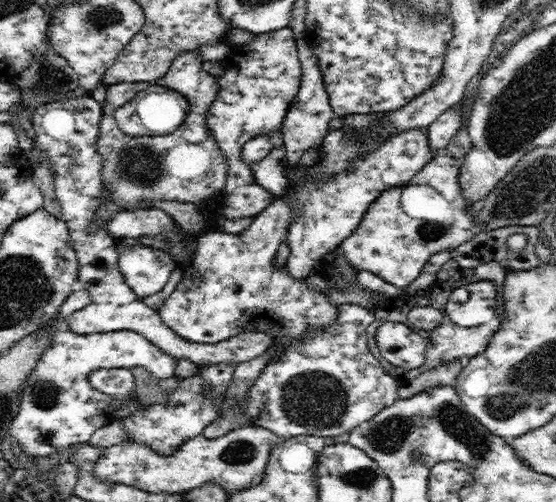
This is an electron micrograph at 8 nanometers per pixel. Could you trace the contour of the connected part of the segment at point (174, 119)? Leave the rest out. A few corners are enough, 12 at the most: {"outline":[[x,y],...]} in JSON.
{"outline":[[150,85],[116,110],[125,135],[164,136],[188,115],[183,94]]}

